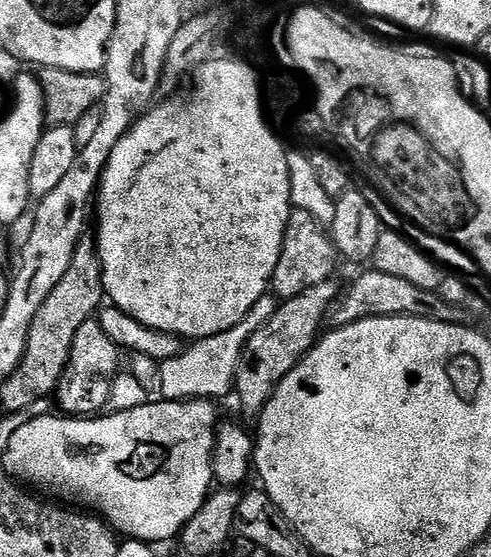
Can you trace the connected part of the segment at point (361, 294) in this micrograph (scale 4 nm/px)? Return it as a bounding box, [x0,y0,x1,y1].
[324,267,459,330]

